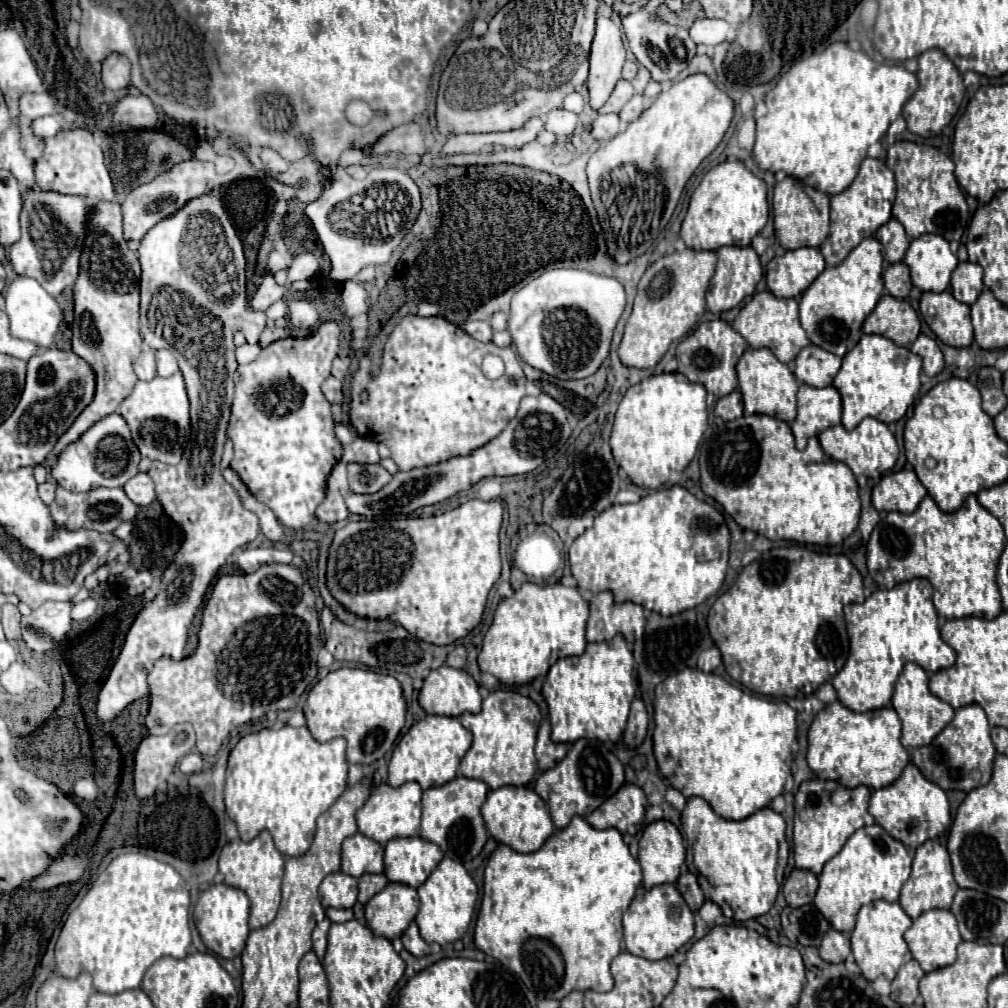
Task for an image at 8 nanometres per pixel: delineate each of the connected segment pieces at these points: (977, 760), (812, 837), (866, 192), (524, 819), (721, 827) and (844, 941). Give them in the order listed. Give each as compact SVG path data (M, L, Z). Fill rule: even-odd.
M967 705L955 711L953 721L925 747L917 747L911 753L911 763L931 781L937 783L943 791L959 789L973 791L983 787L991 779L995 759L995 745L989 737L989 723L985 711L979 705Z
M805 781L801 783L797 795L795 795L795 829L793 829L793 857L797 869L813 871L815 875L821 873L825 861L835 857L845 841L861 827L873 825L875 819L869 815L869 789L859 785L851 789L851 799L845 805L833 805L831 803L831 791L837 789L835 781Z
M867 157L861 163L861 169L855 181L839 195L831 197L831 233L827 241L821 245L821 253L829 267L839 265L857 243L871 235L875 229L885 225L891 219L891 207L895 201L895 179L893 173L881 159Z
M507 785L497 791L489 791L481 815L491 837L497 843L513 847L513 851L537 851L537 847L541 847L541 843L545 843L545 839L555 831L547 803L529 787Z
M691 797L681 813L681 825L687 839L687 865L697 873L707 899L729 905L735 921L769 913L783 879L783 865L779 867L779 845L787 845L783 817L765 807L743 821L727 821L713 813L705 799Z
M829 929L825 933L825 939L823 939L821 947L819 947L819 955L829 963L843 963L849 953L851 953L849 935L845 935L841 931L835 931L835 929Z

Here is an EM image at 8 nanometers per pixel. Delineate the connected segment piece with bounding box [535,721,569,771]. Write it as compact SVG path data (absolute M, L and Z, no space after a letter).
M543 721L537 731L537 745L535 745L535 757L539 771L547 771L549 767L555 767L565 755L569 745L565 743L553 743L551 741L551 725L549 721Z

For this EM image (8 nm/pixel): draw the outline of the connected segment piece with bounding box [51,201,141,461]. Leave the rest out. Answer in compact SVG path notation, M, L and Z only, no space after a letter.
M103 201L97 205L89 221L89 233L81 255L79 279L73 287L75 295L75 321L73 321L73 353L89 363L95 373L95 397L75 423L59 437L51 451L51 461L65 451L69 443L75 443L93 423L105 415L117 411L123 399L133 391L137 375L133 373L133 361L141 353L139 335L139 259L127 247L121 229L121 207L117 201Z

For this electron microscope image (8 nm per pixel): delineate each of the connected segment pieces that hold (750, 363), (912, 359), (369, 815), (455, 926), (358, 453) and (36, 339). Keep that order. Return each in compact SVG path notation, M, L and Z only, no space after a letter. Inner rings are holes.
M747 349L737 363L737 379L739 379L739 391L743 395L745 415L761 413L761 415L777 417L785 423L791 423L795 419L797 415L795 395L797 395L799 383L795 375L789 371L789 367L777 361L769 349Z
M861 335L859 343L843 357L843 365L833 381L833 387L843 399L843 427L851 431L865 417L881 423L895 423L905 417L907 409L915 403L921 381L921 357L907 347L899 347L883 335Z
M405 783L401 787L379 785L367 803L357 811L357 827L359 833L369 835L369 839L377 839L381 847L395 837L413 837L419 831L421 823L421 787L417 783Z
M445 857L437 865L437 869L429 875L429 879L417 889L417 893L421 905L415 921L419 925L421 937L427 943L439 943L439 945L447 945L461 939L473 919L473 909L477 901L477 885L465 871L465 867L459 861Z
M357 437L353 443L343 447L343 463L379 463L379 453L377 453L377 443L365 437Z
M17 275L7 285L3 295L7 303L7 315L11 321L11 335L33 341L39 347L49 347L59 329L59 323L63 321L63 311L57 305L57 301L41 287L41 283L37 283L37 279L29 279L27 275Z

